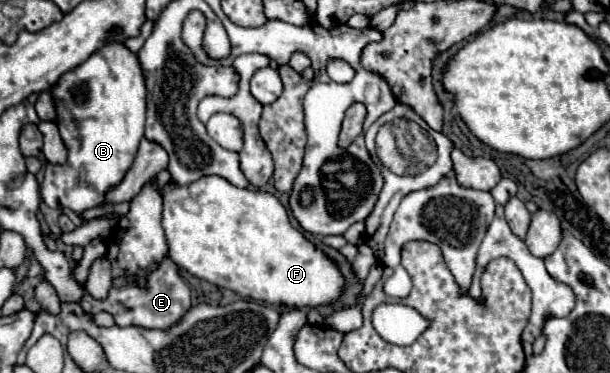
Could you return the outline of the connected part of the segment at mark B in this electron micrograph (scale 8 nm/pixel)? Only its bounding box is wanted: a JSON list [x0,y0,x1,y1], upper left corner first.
[41,43,145,215]

